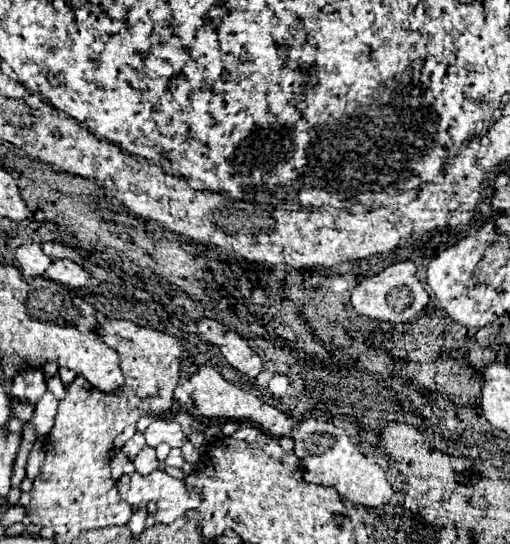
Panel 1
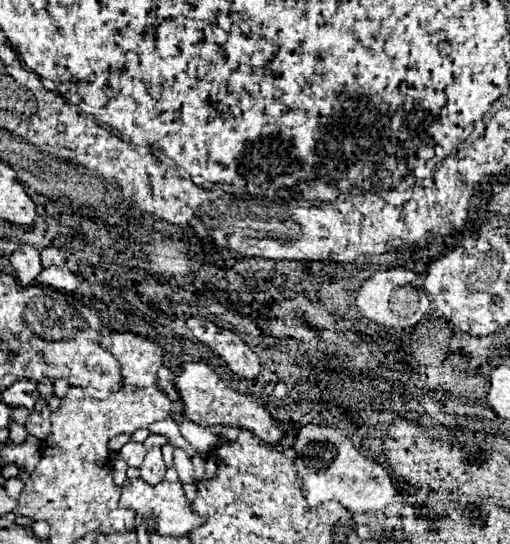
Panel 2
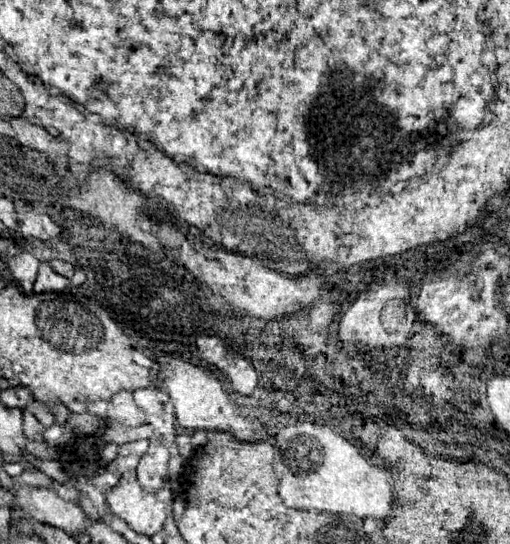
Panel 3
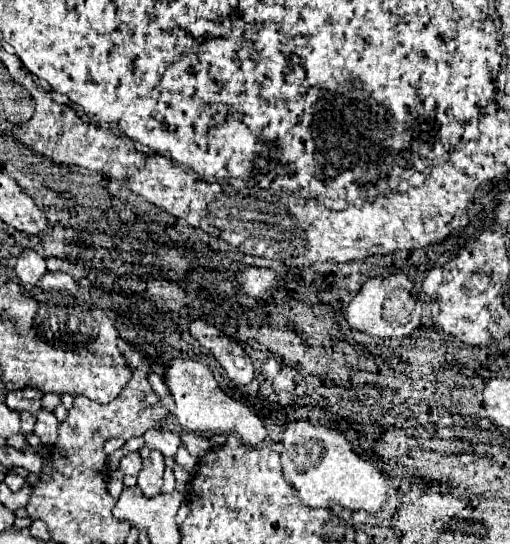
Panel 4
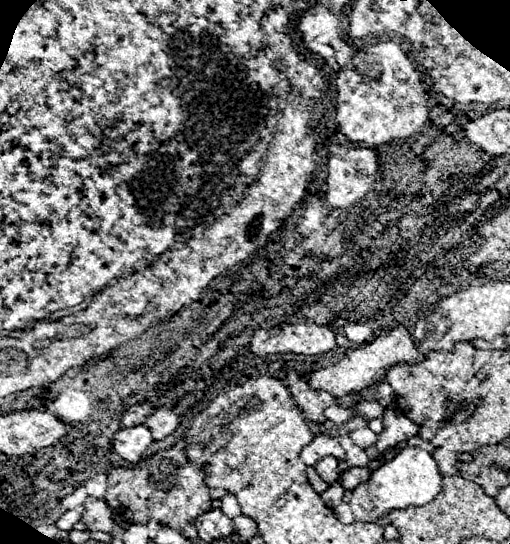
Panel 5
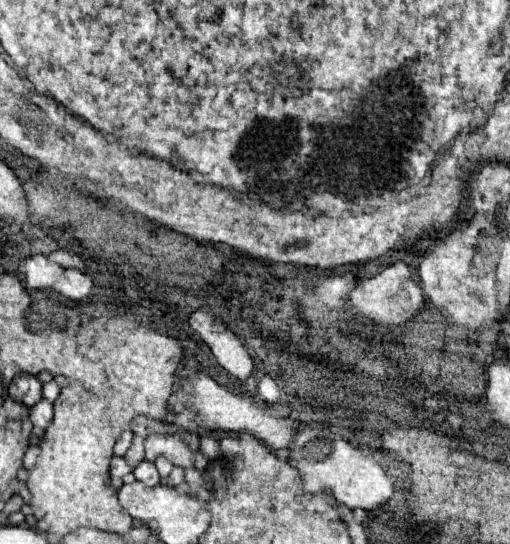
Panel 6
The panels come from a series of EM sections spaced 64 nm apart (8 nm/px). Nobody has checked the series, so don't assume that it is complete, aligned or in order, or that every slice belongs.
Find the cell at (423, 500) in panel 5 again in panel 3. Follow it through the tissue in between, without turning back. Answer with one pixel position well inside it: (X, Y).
(146, 514)

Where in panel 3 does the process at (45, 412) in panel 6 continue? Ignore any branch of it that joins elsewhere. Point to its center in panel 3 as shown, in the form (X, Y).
(57, 436)

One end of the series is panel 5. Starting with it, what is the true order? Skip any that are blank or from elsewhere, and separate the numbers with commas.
5, 6, 1, 2, 4, 3

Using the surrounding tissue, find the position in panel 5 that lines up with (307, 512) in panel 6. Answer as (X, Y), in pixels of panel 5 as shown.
(480, 371)

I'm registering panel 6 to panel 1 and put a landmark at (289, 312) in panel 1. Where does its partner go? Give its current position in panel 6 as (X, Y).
(285, 311)

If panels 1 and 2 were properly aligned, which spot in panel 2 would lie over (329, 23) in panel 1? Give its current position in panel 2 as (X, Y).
(327, 20)

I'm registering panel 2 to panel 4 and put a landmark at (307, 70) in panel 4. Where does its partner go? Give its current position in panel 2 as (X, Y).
(312, 71)

